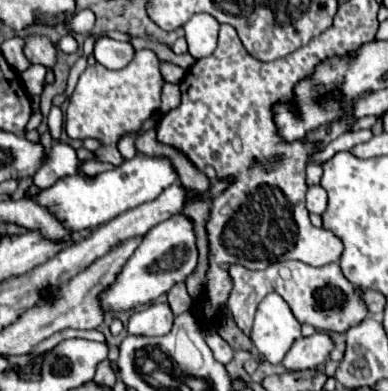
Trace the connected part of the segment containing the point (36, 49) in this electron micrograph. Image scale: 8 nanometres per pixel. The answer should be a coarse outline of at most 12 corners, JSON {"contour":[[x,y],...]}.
{"contour":[[31,36],[23,48],[33,64],[53,66],[55,46]]}

